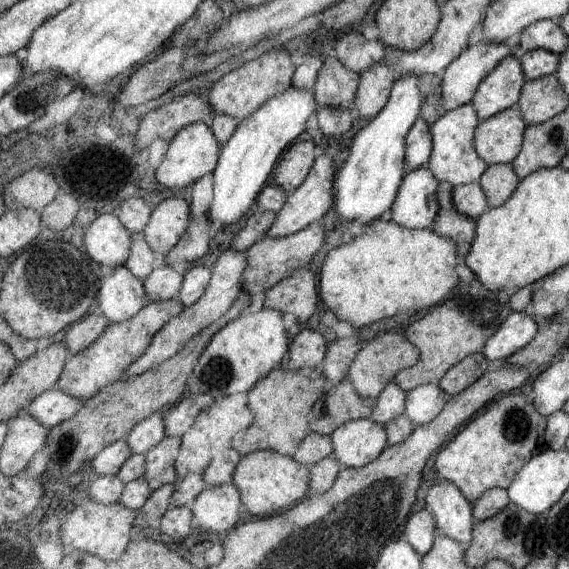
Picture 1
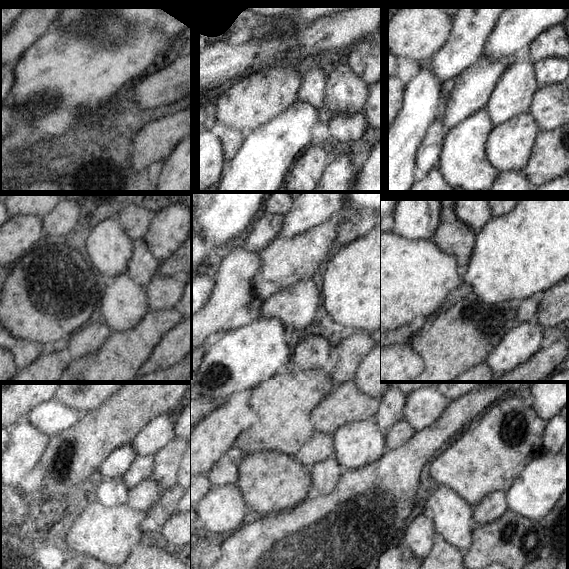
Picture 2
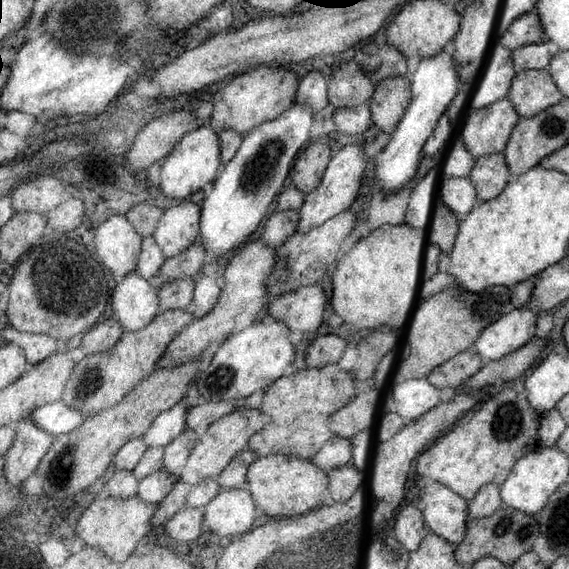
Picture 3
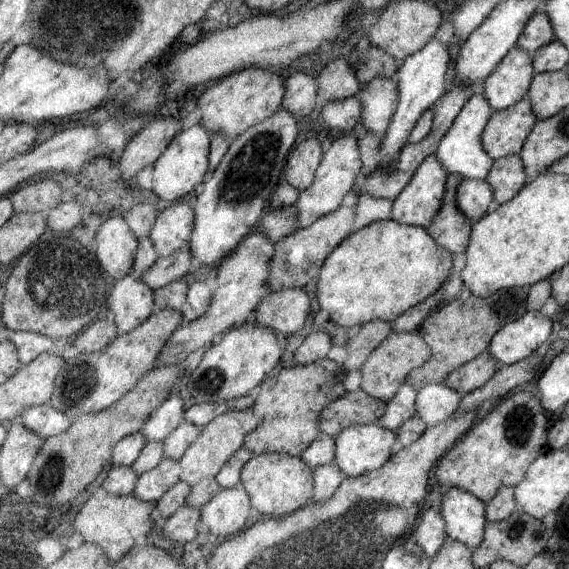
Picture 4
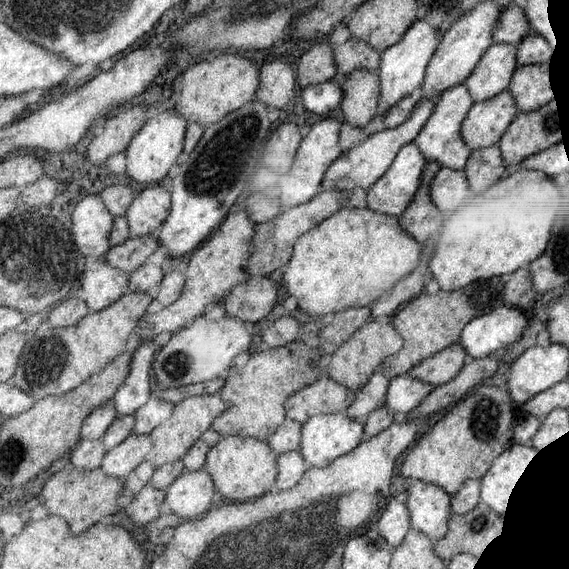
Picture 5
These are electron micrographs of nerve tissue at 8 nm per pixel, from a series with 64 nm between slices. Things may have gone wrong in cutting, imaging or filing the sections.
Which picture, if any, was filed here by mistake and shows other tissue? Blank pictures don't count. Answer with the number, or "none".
none

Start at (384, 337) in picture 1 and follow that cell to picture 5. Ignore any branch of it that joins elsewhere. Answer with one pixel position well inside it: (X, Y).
(357, 362)

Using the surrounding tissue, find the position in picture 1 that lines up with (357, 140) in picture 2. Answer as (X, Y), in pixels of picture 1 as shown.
(347, 133)

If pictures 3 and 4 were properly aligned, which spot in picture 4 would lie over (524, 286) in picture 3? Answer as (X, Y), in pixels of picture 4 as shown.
(535, 289)

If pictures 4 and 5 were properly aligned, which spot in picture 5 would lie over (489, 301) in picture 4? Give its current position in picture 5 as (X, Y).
(459, 293)

